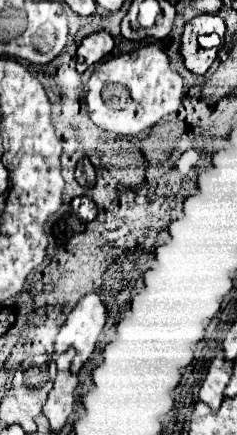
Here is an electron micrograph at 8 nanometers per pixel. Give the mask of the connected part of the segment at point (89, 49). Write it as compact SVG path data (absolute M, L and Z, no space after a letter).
M98 31L88 35L82 45L78 47L78 69L84 71L86 67L90 67L92 63L100 61L102 57L106 57L114 47L114 39L110 37L110 33L106 31Z

